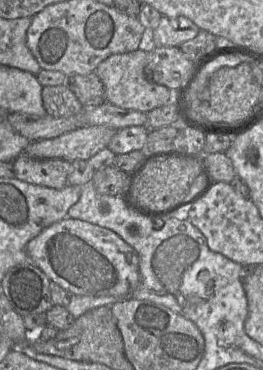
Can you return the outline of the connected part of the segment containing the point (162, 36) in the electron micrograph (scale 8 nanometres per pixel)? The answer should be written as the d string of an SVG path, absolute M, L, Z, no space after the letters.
M162 16L159 25L148 33L146 45L154 47L180 47L192 40L200 29L188 18Z

